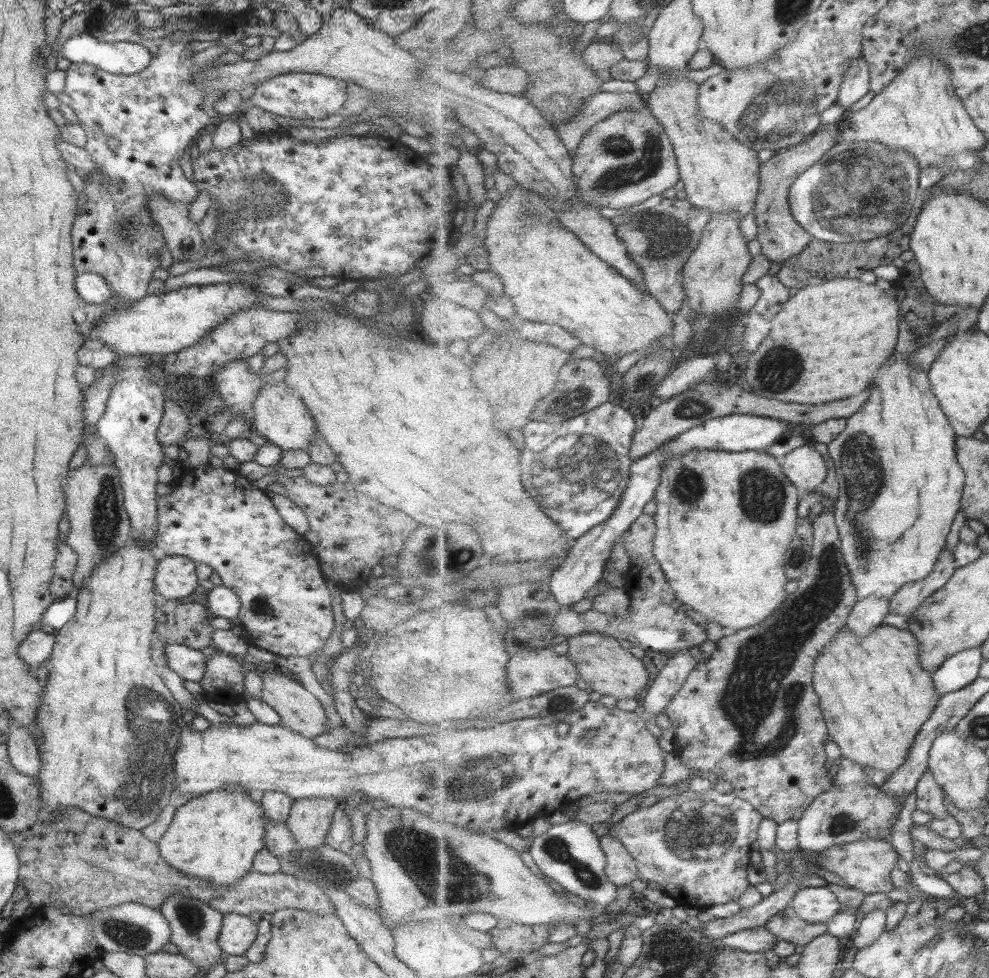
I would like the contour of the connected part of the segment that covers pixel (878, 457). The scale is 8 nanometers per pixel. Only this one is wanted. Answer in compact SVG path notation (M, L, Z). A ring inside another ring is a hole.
M895 354L891 356L891 360L887 362L887 366L883 366L883 370L879 370L875 374L875 380L872 384L871 396L869 400L863 404L863 408L859 412L855 412L853 416L848 418L845 430L830 442L828 447L828 455L832 457L834 467L836 468L836 479L839 483L838 498L835 500L835 516L838 524L840 539L842 540L842 551L846 565L850 570L852 583L857 589L857 596L860 599L866 599L868 596L877 595L889 599L907 583L914 583L929 576L938 563L939 555L942 554L947 544L947 536L951 532L953 520L957 516L957 512L962 510L962 498L966 486L966 473L963 471L958 461L958 452L956 447L957 434L953 425L950 423L947 414L942 410L942 406L935 397L934 389L930 383L928 372L919 372L911 366L911 354Z

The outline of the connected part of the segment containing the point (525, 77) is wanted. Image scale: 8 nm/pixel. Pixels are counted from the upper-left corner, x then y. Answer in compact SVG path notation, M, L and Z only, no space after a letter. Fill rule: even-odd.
M507 64L501 68L491 68L483 78L483 86L495 92L519 95L526 91L530 80L530 74L524 68Z

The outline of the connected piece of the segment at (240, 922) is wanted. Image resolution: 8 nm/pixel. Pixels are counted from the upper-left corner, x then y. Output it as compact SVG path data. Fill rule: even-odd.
M235 913L222 915L218 945L223 956L244 956L248 946L255 940L256 924L248 916Z

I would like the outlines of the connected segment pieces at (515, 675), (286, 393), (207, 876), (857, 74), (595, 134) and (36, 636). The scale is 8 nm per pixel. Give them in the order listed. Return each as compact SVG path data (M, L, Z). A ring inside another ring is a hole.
M552 648L518 652L512 655L507 668L510 691L514 692L514 698L517 701L523 698L539 696L562 686L573 686L580 678L578 665L574 663L574 660L571 660L568 654L553 652Z
M283 382L277 385L262 384L253 400L251 420L252 432L281 450L303 449L305 451L311 439L317 434L313 418L309 415L304 403Z
M225 789L192 796L175 809L171 823L158 843L159 856L167 866L227 888L252 871L255 854L263 849L265 816L257 795Z
M852 58L850 67L846 70L837 103L845 110L857 104L863 96L869 94L871 71L868 62L862 58Z
M647 105L643 110L630 108L609 115L586 133L581 145L571 156L574 160L574 178L578 184L578 195L572 200L572 204L583 203L598 209L603 206L625 209L641 204L655 194L663 194L665 190L677 186L680 180L674 142L667 135L667 129L659 124L658 117L650 111Z
M40 628L31 631L16 648L17 656L28 664L31 672L41 661L47 661L52 651L54 635L46 633Z

